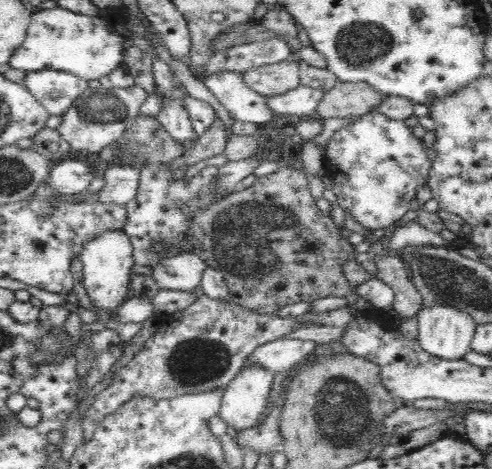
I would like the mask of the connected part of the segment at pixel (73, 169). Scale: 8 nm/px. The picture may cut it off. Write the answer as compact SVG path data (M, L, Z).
M61 160L54 162L49 177L45 179L55 190L63 195L86 193L87 187L96 174L90 166L80 160Z

